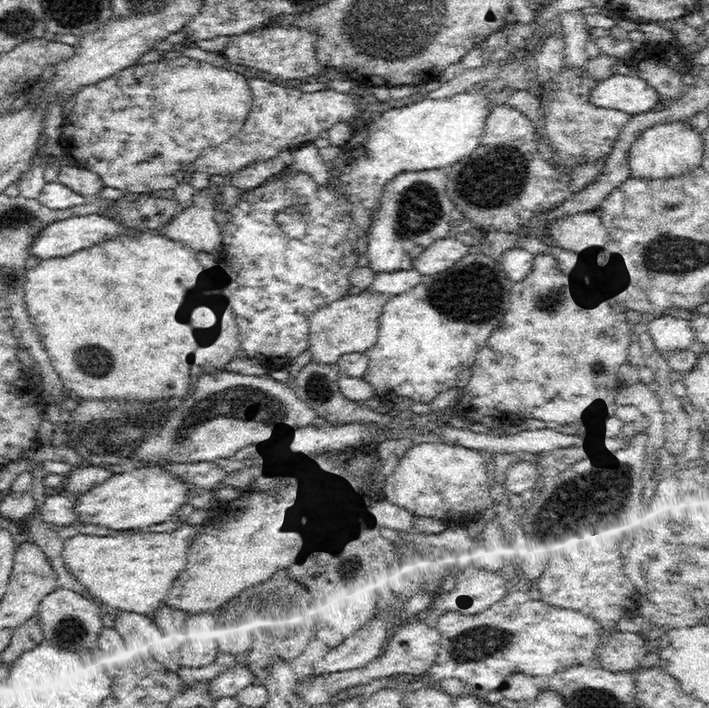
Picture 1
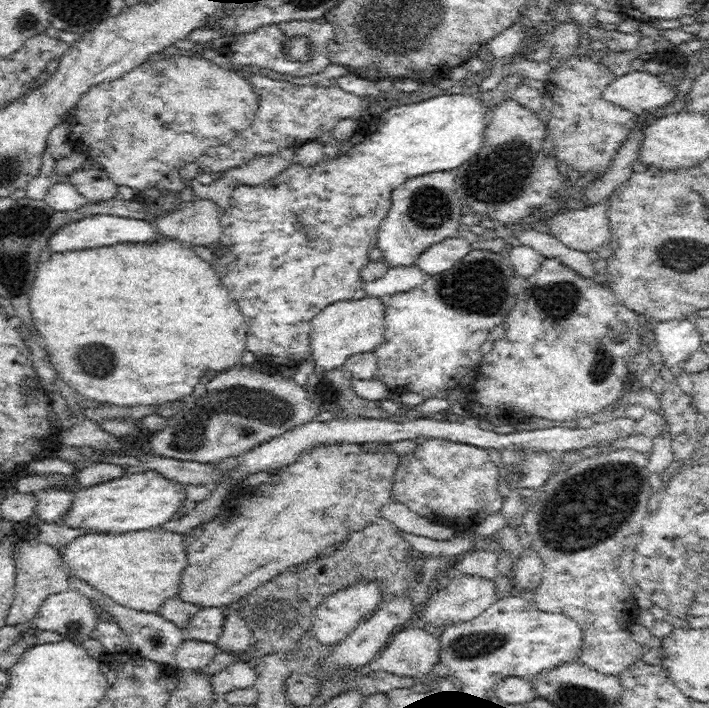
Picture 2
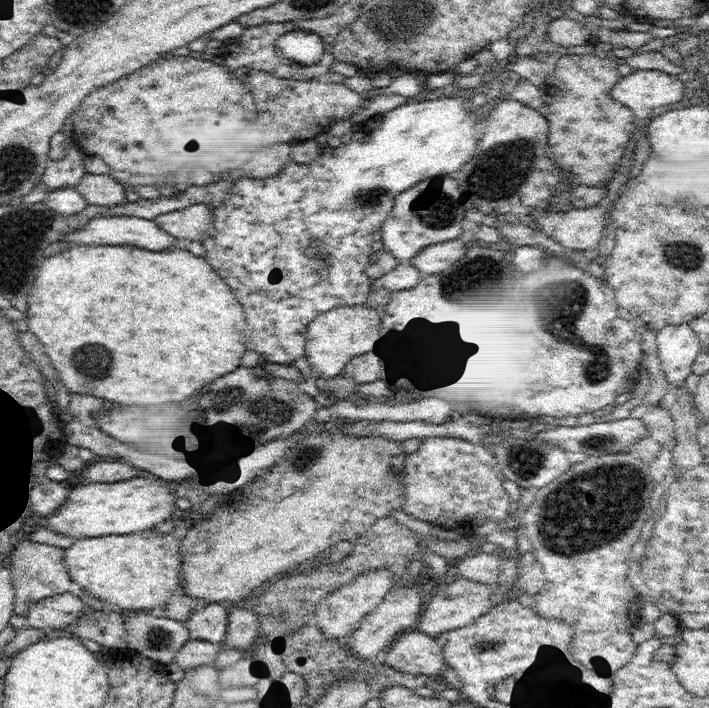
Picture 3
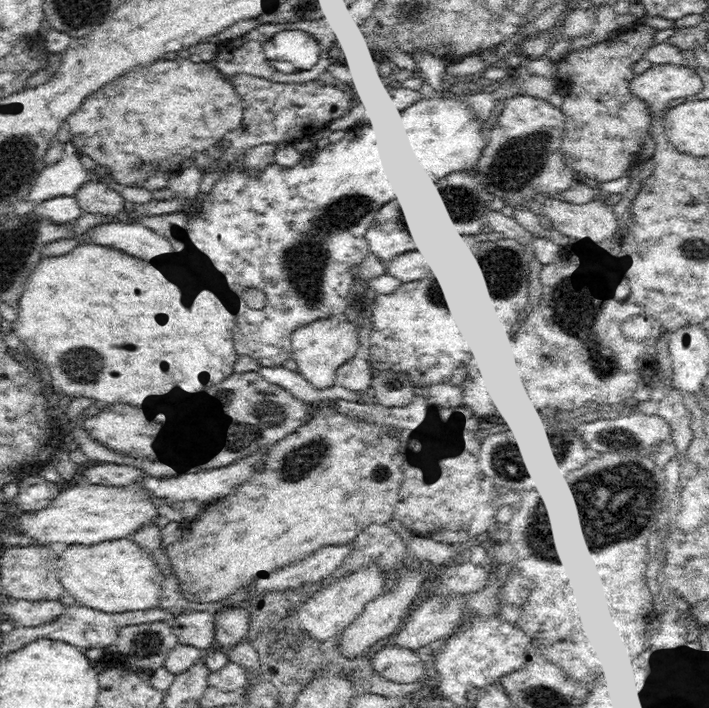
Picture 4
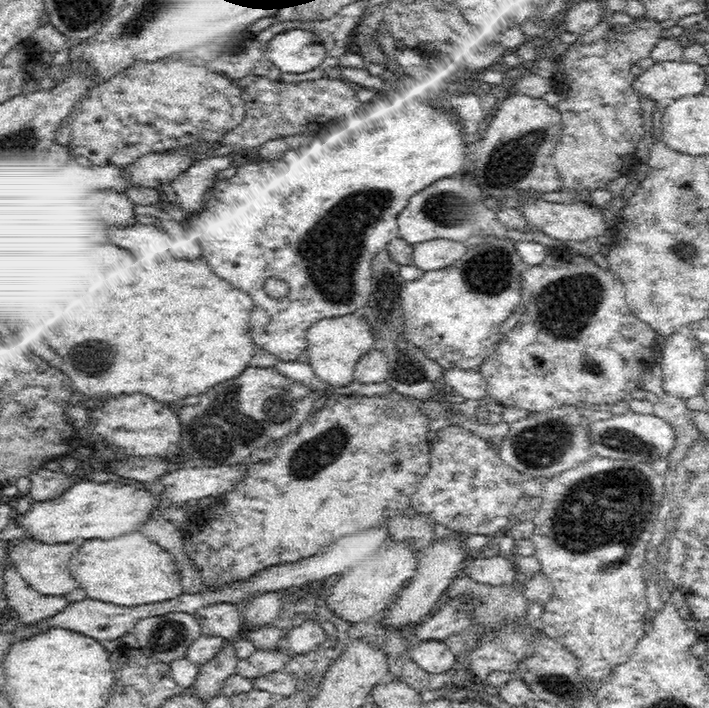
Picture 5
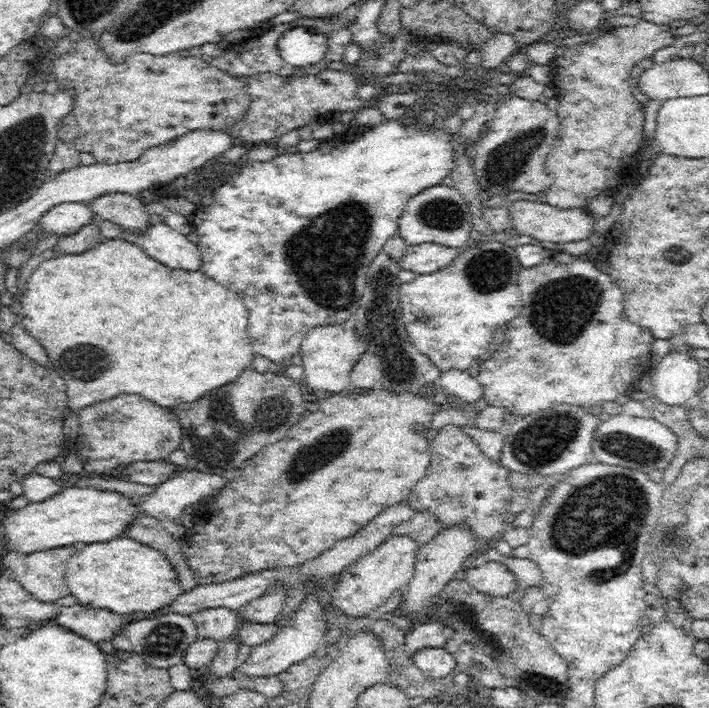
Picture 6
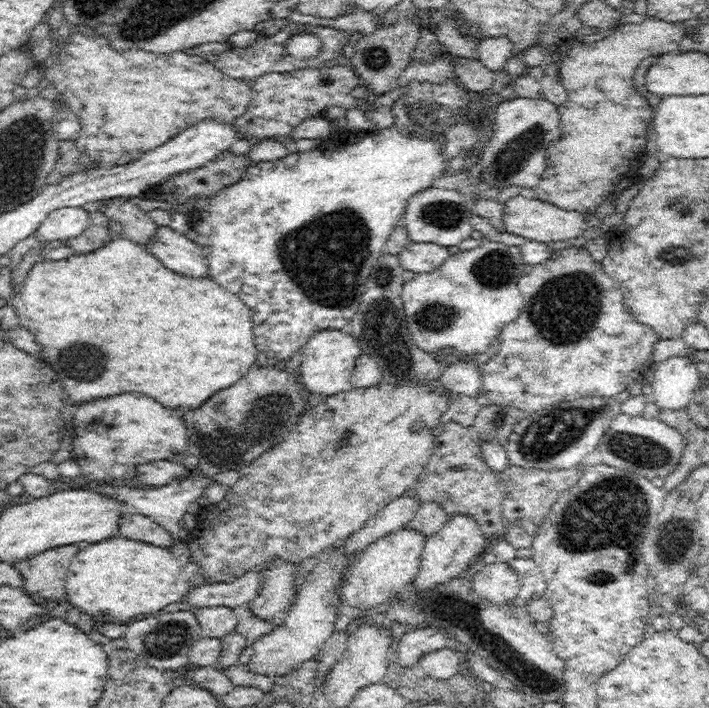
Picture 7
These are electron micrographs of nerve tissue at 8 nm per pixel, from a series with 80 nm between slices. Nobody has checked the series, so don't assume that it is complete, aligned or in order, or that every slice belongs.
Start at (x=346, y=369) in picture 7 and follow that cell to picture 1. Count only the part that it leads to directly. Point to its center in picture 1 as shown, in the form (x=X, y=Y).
(x=348, y=326)

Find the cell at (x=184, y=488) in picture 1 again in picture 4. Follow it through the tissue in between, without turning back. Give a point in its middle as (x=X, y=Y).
(x=84, y=514)

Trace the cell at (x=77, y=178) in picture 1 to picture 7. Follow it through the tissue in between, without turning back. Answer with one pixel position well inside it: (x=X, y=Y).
(x=136, y=226)

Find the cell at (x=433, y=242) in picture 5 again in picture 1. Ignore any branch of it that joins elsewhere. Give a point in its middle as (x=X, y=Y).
(x=438, y=256)

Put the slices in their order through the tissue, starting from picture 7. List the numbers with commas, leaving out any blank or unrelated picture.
7, 6, 5, 4, 3, 2, 1

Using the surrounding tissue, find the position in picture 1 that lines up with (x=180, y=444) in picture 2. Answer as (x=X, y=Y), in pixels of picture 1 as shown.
(x=174, y=445)

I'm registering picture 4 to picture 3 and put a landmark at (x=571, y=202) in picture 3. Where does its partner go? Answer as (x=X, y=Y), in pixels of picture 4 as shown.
(x=586, y=196)

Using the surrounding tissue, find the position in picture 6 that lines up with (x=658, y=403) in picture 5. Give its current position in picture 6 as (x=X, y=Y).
(x=652, y=407)

